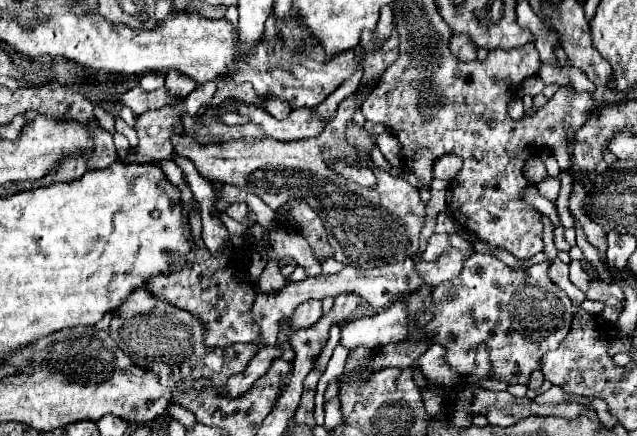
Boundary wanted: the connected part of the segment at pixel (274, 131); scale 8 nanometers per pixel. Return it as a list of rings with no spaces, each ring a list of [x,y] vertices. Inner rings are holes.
[[[358,44],[358,50],[354,50],[354,54],[358,54],[358,70],[352,74],[352,78],[348,78],[342,86],[338,86],[338,90],[334,90],[334,94],[330,94],[330,98],[326,98],[322,104],[310,110],[292,110],[284,120],[276,120],[266,110],[260,110],[260,126],[264,134],[282,142],[318,136],[324,130],[324,126],[332,120],[338,104],[360,86],[366,50],[362,50],[362,46]]]

